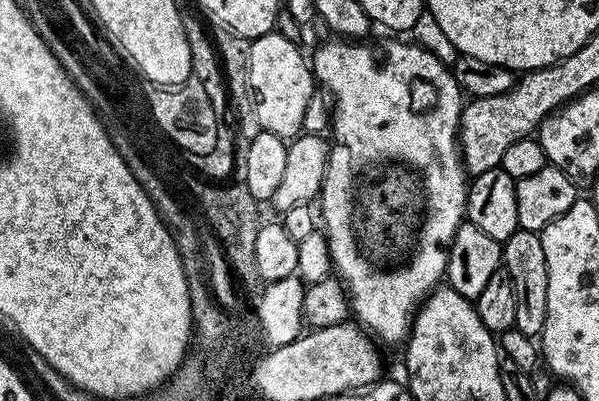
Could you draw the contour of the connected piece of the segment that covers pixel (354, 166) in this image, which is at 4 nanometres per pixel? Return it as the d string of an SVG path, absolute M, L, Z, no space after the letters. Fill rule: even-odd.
M392 39L386 40L385 43L368 43L369 41L332 42L336 43L322 44L317 49L316 56L311 56L310 59L313 76L318 80L319 86L321 83L325 87L323 90L334 100L330 124L332 140L328 153L328 164L326 165L326 177L324 184L320 186L318 196L318 204L320 203L318 215L322 220L322 230L328 240L335 274L342 280L344 289L348 292L350 311L355 322L365 332L375 336L380 343L382 341L384 343L403 344L410 334L414 312L437 287L441 286L448 270L448 246L452 244L454 233L466 219L469 180L466 178L466 172L462 166L458 146L462 92L456 84L456 77L452 74L449 64L447 62L444 64L434 52L427 51L426 48L419 47L416 43L395 43Z

